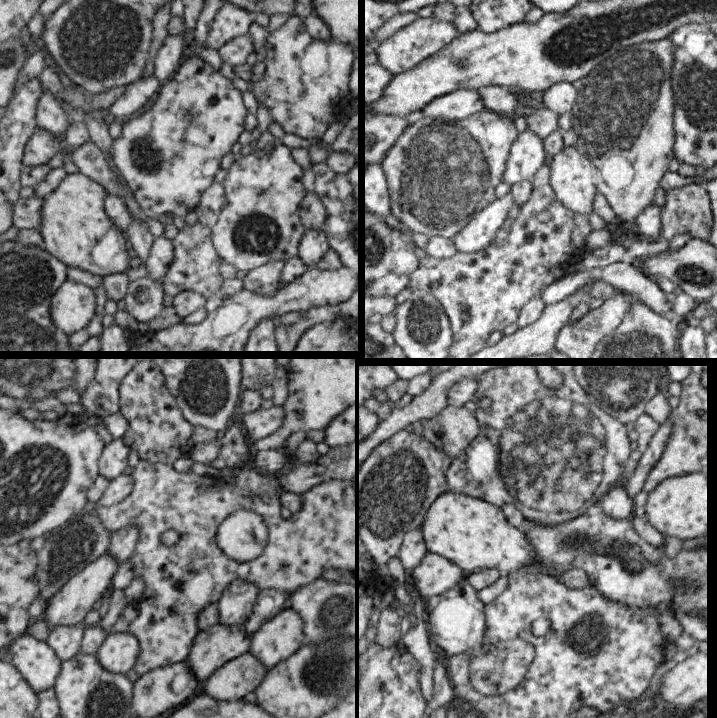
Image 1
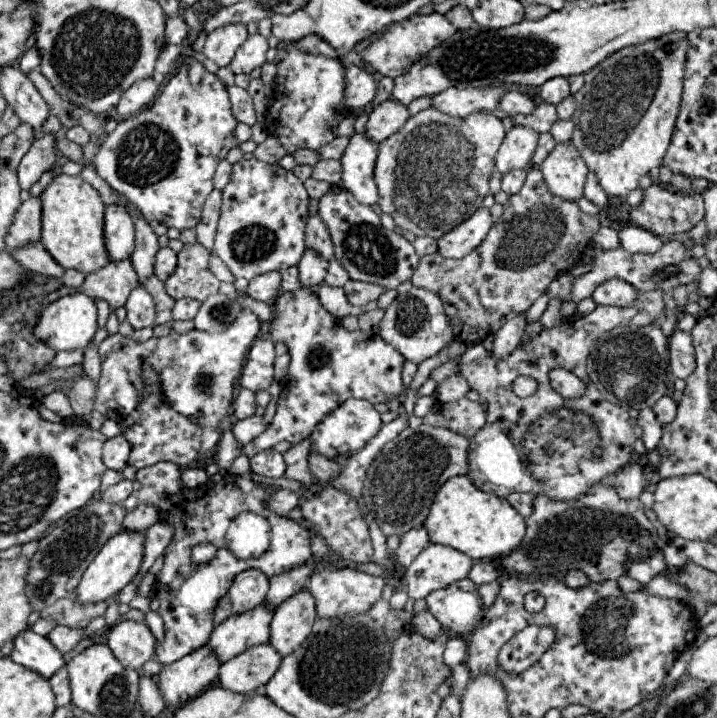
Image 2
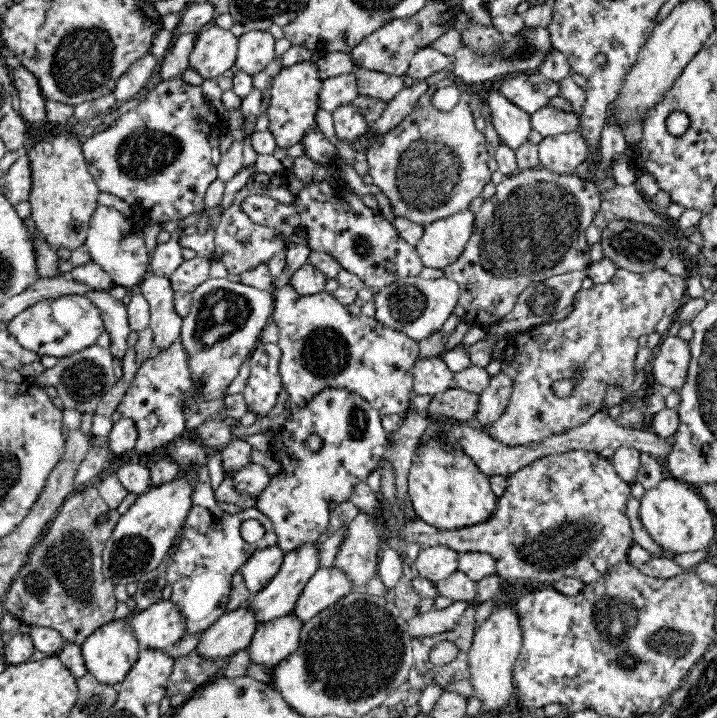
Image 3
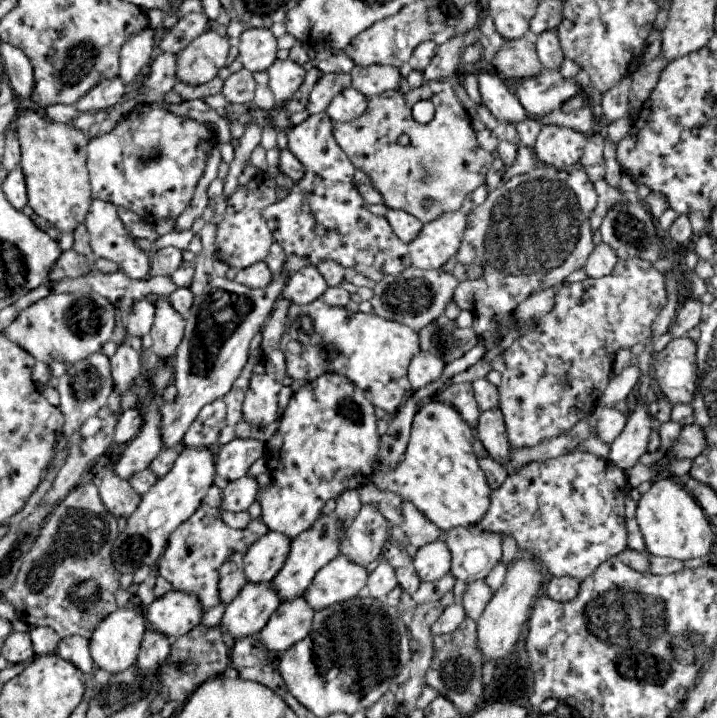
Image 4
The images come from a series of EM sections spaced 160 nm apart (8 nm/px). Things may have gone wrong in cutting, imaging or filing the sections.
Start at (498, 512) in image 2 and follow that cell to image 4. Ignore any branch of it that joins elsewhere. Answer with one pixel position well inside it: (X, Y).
(439, 474)

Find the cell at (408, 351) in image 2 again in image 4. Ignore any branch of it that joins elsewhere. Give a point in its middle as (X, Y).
(415, 298)

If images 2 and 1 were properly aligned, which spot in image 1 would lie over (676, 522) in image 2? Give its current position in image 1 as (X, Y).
(666, 529)

